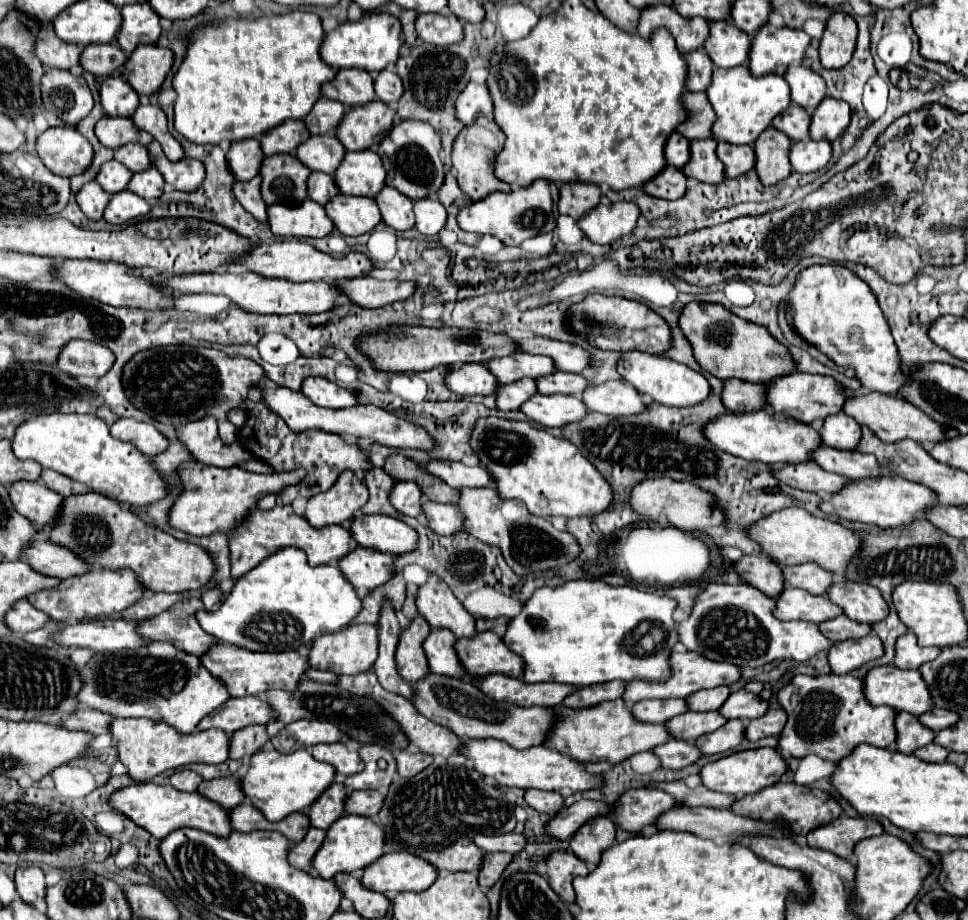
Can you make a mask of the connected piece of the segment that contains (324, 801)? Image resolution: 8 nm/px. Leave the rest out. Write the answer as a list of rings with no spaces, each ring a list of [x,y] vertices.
[[[330,785],[326,789],[324,795],[320,795],[320,801],[316,801],[316,805],[312,805],[310,809],[310,821],[312,821],[312,827],[318,827],[318,829],[328,829],[334,821],[338,821],[340,817],[346,815],[344,811],[344,803],[346,803],[346,797],[348,797],[348,791],[344,785]]]

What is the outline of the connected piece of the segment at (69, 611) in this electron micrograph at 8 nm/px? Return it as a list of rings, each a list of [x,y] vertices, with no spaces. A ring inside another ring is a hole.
[[[92,569],[90,573],[86,573],[86,577],[70,577],[64,579],[56,589],[32,593],[28,601],[32,601],[32,605],[36,605],[40,611],[48,613],[54,621],[82,621],[100,615],[120,613],[130,605],[134,605],[144,595],[144,591],[146,589],[138,581],[136,573],[130,569],[122,569],[122,571]]]

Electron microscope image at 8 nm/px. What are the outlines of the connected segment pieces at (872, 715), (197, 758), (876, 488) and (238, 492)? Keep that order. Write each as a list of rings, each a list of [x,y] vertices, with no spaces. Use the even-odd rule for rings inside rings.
[[[796,675],[790,685],[786,685],[778,693],[778,701],[784,705],[788,713],[788,723],[782,731],[782,747],[792,755],[792,757],[806,757],[806,755],[818,755],[828,761],[840,761],[842,757],[848,757],[858,745],[868,743],[874,747],[890,747],[896,741],[896,709],[890,707],[874,707],[864,699],[864,681],[856,679],[854,675]]]
[[[116,719],[112,721],[110,733],[118,739],[118,755],[120,761],[128,767],[128,775],[140,783],[150,781],[168,769],[178,769],[190,763],[220,765],[228,759],[230,749],[230,737],[222,729],[206,729],[184,735],[168,723],[152,719]]]
[[[868,477],[868,479],[856,479],[846,483],[840,491],[832,495],[824,495],[824,501],[820,503],[820,511],[828,515],[836,515],[846,521],[860,521],[860,523],[870,523],[878,527],[896,527],[896,525],[908,525],[914,521],[916,513],[924,513],[928,505],[936,495],[930,493],[920,483],[902,479],[902,477]]]
[[[198,461],[188,463],[188,467],[180,469],[180,477],[184,481],[184,493],[176,499],[174,507],[170,509],[170,525],[174,529],[180,529],[188,535],[212,535],[216,531],[234,531],[246,517],[246,513],[264,497],[264,495],[278,495],[282,489],[298,485],[306,477],[306,469],[296,469],[296,471],[284,471],[284,473],[270,473],[270,475],[260,475],[260,473],[248,473],[240,467],[230,467],[230,469],[220,469],[220,467],[210,467],[210,465],[200,465]]]

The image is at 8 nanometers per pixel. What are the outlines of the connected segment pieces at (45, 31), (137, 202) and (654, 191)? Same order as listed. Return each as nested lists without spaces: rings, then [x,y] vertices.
[[[44,23],[40,27],[34,43],[34,55],[42,61],[42,65],[56,67],[56,69],[70,69],[78,65],[80,53],[82,53],[82,47],[60,41],[56,37],[52,23]]]
[[[124,189],[120,193],[112,193],[112,197],[104,209],[104,221],[114,223],[114,225],[122,225],[122,223],[128,223],[130,219],[146,215],[148,211],[150,211],[148,201],[134,195],[132,191]]]
[[[666,165],[656,177],[646,181],[642,185],[644,193],[652,197],[662,197],[662,199],[678,199],[684,195],[686,189],[686,177],[680,169]]]

